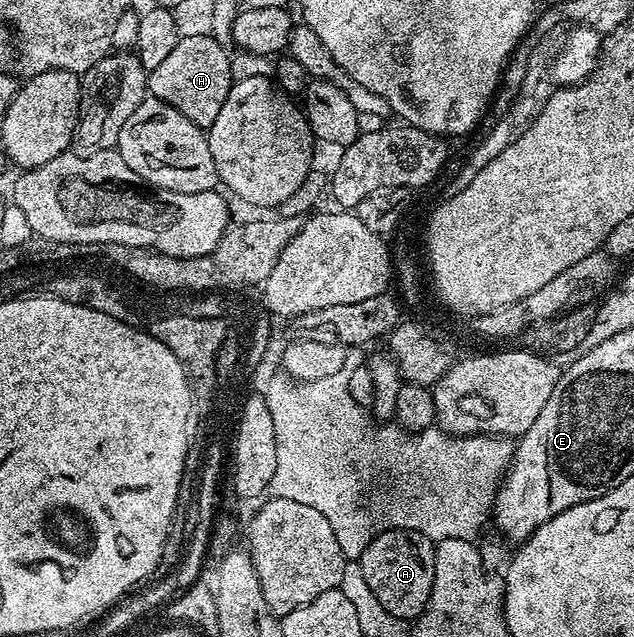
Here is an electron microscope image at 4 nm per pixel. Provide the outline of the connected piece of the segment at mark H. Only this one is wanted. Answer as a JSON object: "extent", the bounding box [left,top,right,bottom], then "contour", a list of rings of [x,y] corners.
{"extent":[148,35,234,126],"contour":[[[212,35],[181,37],[167,60],[162,60],[162,64],[149,73],[148,94],[182,112],[182,116],[195,126],[212,126],[214,120],[218,120],[218,112],[222,112],[222,104],[226,104],[226,96],[234,81],[232,62],[224,50],[225,43]]]}

